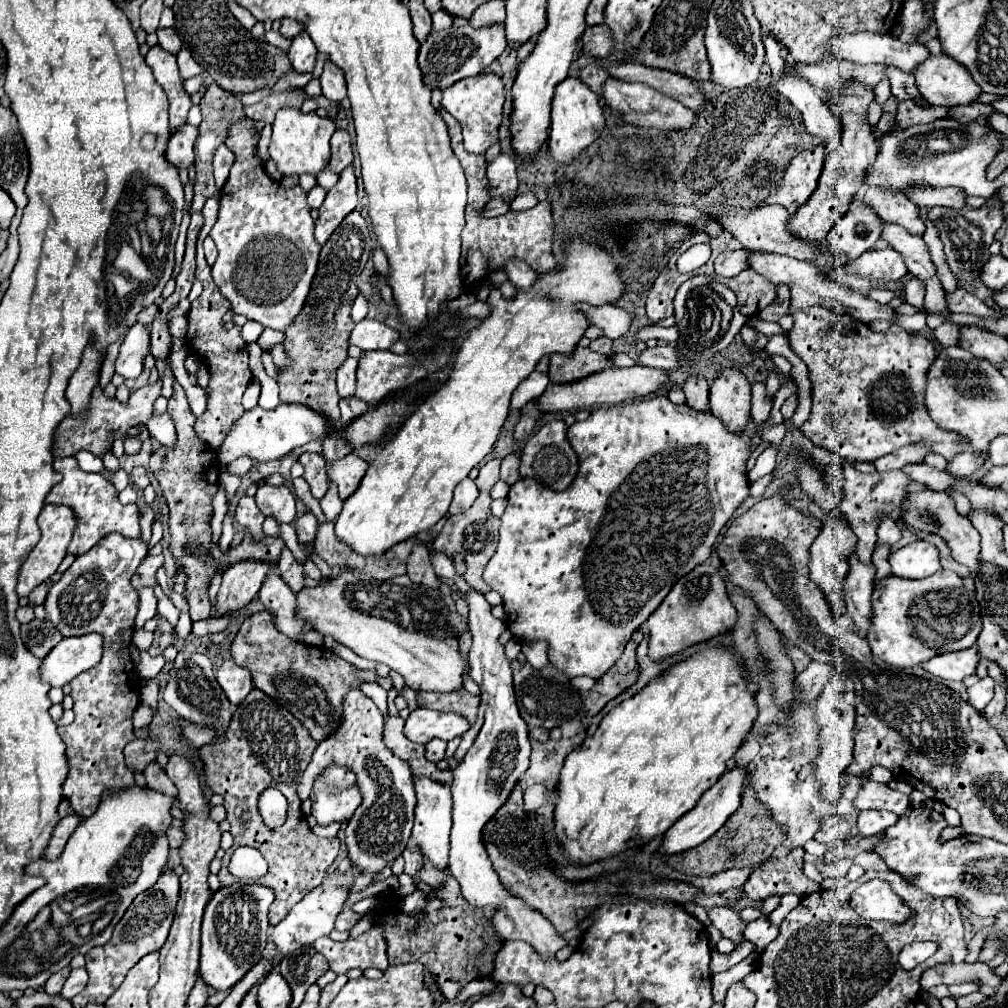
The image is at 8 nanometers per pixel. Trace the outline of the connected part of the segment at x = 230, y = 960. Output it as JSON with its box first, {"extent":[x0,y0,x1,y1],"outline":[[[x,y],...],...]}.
{"extent":[199,882,273,990],"outline":[[[235,882],[213,892],[203,914],[199,964],[199,972],[209,986],[227,990],[237,984],[249,972],[249,968],[253,968],[253,964],[261,960],[261,952],[267,944],[269,906],[273,904],[273,900],[273,888],[259,882]]]}

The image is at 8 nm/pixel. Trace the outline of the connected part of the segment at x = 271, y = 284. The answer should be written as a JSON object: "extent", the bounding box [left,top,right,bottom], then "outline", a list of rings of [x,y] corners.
{"extent":[211,118,321,332],"outline":[[[249,118],[233,124],[225,140],[237,160],[221,190],[219,218],[211,230],[211,238],[219,250],[213,280],[231,302],[235,314],[283,332],[305,306],[317,272],[321,244],[313,236],[315,222],[307,194],[301,186],[285,190],[267,176],[255,152],[257,140],[259,132],[253,130],[253,120]]]}

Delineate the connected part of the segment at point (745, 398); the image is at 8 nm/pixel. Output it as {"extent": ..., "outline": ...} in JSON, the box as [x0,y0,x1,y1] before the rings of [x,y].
{"extent":[709,368,751,430],"outline":[[[723,368],[711,382],[709,408],[727,424],[729,430],[743,430],[751,416],[751,386],[747,376],[737,368]]]}

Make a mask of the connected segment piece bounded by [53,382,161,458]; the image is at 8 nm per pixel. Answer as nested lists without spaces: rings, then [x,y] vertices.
[[[147,384],[135,392],[131,392],[127,402],[119,402],[117,398],[109,398],[103,394],[103,388],[93,388],[91,398],[89,398],[89,406],[85,412],[75,414],[75,416],[67,416],[59,428],[57,428],[57,440],[53,446],[53,456],[75,456],[81,450],[89,450],[91,454],[103,458],[113,442],[117,438],[123,438],[125,454],[133,454],[139,450],[141,442],[137,436],[127,436],[125,432],[129,432],[129,428],[133,428],[139,422],[147,422],[149,416],[153,416],[153,402],[155,398],[161,394],[161,384]]]

